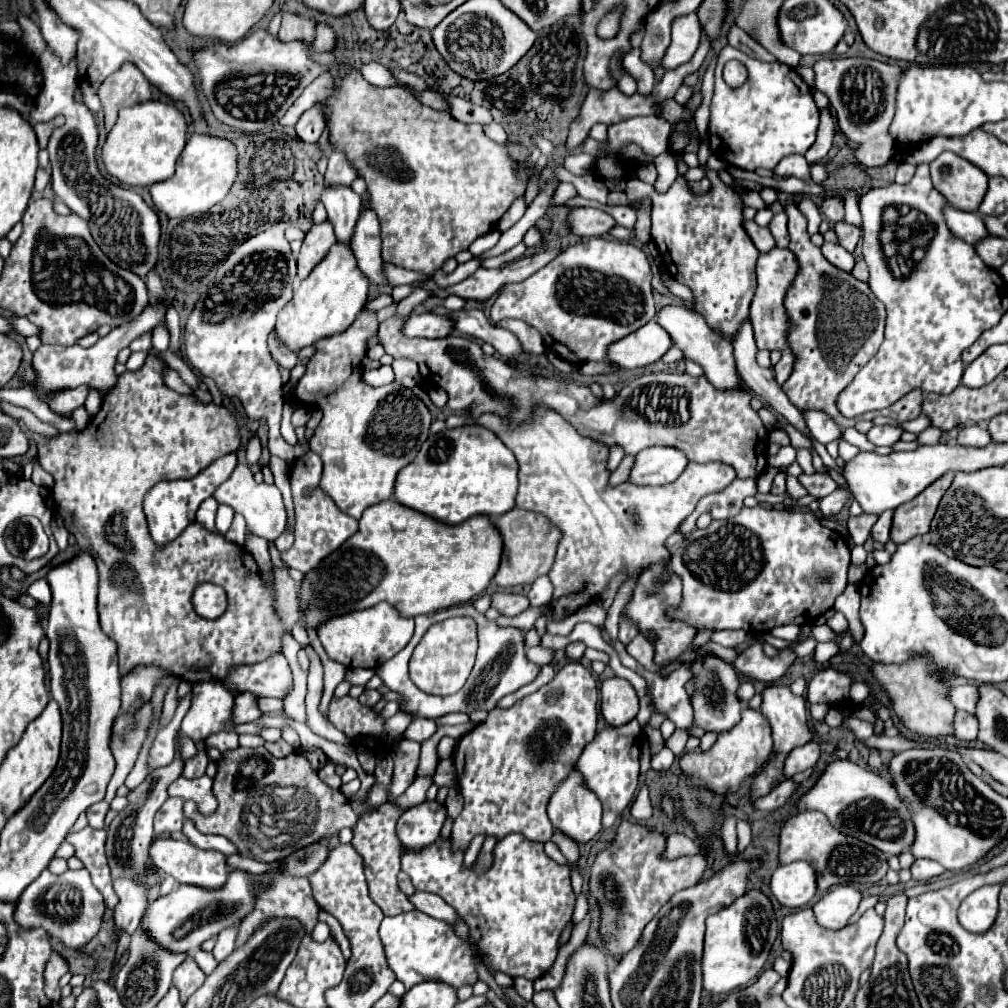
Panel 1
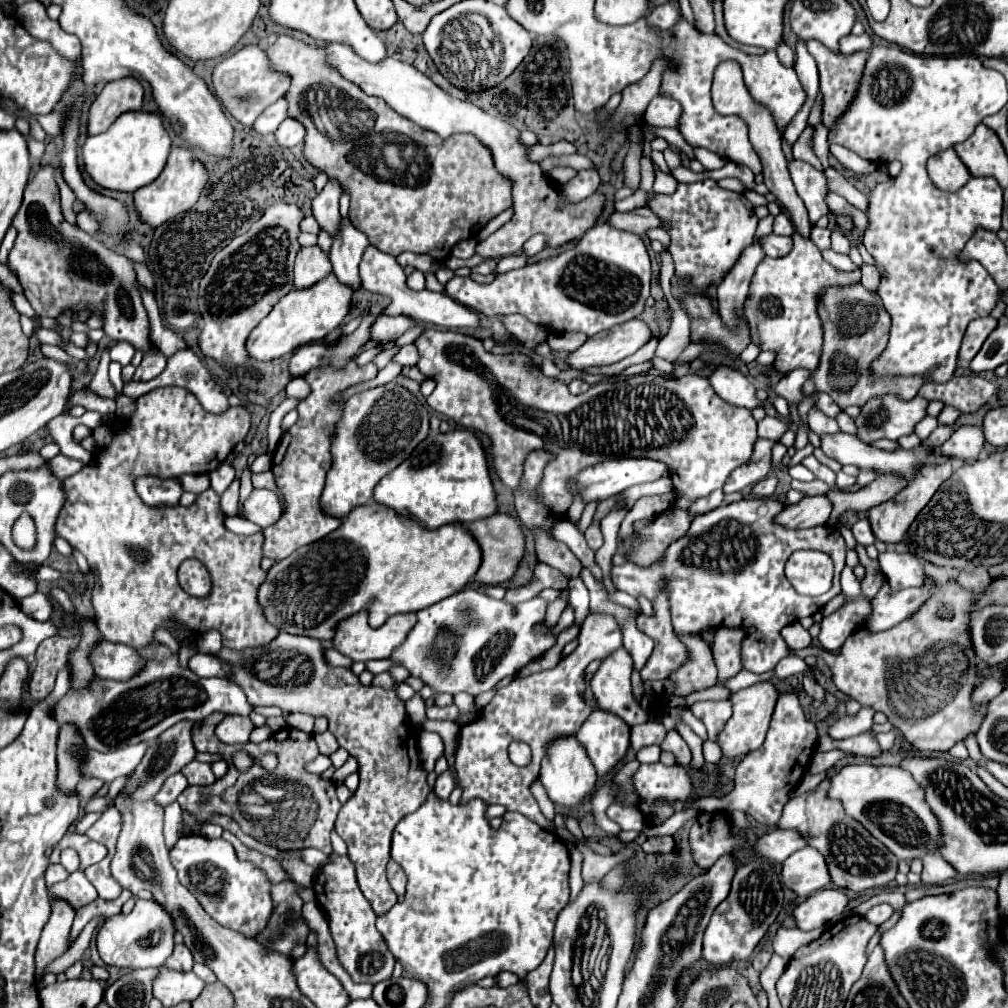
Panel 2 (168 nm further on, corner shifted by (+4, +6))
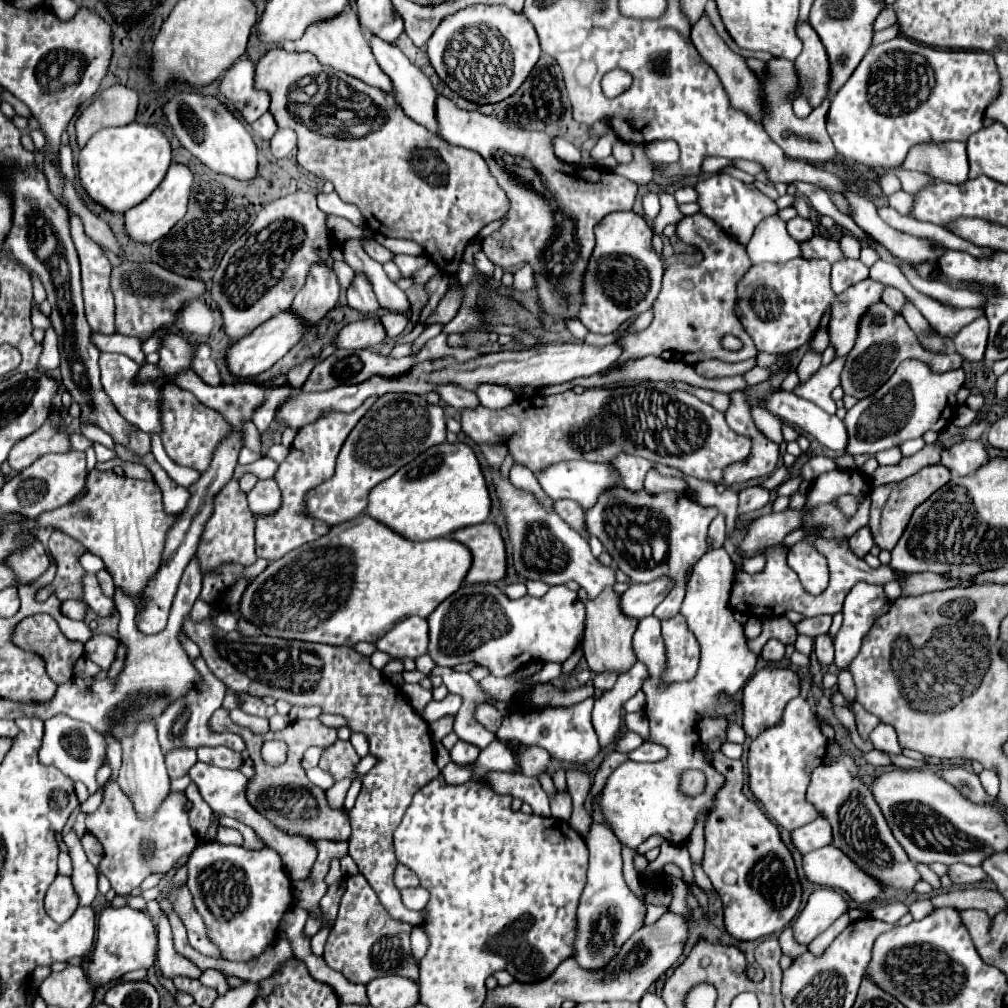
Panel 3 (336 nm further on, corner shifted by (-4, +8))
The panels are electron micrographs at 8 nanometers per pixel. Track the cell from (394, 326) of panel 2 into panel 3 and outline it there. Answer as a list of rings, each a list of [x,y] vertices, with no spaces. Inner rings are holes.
[[[378,317],[360,319],[354,323],[348,323],[334,339],[332,345],[336,349],[368,349],[386,339],[386,331]]]

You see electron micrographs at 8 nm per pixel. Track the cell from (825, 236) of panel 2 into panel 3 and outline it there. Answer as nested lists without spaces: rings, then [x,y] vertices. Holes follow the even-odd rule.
[[[844,235],[842,239],[840,239],[840,247],[842,247],[842,251],[844,251],[844,255],[846,257],[850,257],[850,259],[858,259],[860,257],[860,241],[856,239],[856,237],[852,237],[852,235]]]

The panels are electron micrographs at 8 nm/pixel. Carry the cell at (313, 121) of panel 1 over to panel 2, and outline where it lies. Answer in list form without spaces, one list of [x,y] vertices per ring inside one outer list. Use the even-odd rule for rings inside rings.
[[[292,117],[282,121],[282,125],[276,129],[276,139],[282,147],[294,147],[302,143],[304,137],[306,137],[306,129],[302,127],[300,121],[294,121]]]

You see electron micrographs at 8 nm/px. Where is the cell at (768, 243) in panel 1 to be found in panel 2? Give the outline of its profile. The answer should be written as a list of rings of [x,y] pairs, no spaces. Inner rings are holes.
[[[776,233],[760,237],[760,247],[764,249],[764,253],[768,257],[782,257],[782,255],[786,255],[790,251],[790,245],[792,245],[790,237],[782,237],[782,235],[776,235]]]

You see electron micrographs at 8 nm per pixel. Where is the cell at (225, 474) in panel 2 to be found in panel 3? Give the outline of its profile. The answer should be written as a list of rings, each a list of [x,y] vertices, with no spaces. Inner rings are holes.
[[[151,435],[152,454],[160,466],[179,485],[188,488],[200,477],[200,473],[192,468],[176,465],[167,455],[159,435]]]

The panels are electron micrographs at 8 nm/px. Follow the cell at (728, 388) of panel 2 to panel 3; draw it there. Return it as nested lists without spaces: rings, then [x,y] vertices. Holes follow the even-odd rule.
[[[772,391],[764,395],[762,403],[770,409],[770,413],[778,415],[794,427],[800,427],[804,433],[812,435],[832,451],[846,449],[844,423],[836,415],[828,415],[820,407],[816,407],[812,401],[796,397],[794,393]]]

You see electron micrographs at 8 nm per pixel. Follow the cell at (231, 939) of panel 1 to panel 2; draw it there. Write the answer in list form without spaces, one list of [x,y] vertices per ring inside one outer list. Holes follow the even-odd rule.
[[[184,835],[170,849],[170,861],[178,871],[178,879],[202,903],[206,913],[220,925],[238,929],[246,937],[256,937],[272,913],[270,883],[264,873],[248,863],[238,861],[232,845],[224,839],[208,839],[202,835]]]

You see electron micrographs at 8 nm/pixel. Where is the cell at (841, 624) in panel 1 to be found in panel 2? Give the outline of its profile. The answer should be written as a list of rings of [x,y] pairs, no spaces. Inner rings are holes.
[[[844,567],[842,571],[842,593],[848,603],[820,621],[818,641],[826,651],[838,651],[852,631],[864,627],[864,621],[870,615],[870,601],[862,597],[860,581],[850,567]]]

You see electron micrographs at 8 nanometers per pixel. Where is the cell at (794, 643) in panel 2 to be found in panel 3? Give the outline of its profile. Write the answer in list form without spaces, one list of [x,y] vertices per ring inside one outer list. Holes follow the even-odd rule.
[[[830,635],[814,637],[814,653],[816,653],[820,665],[832,665],[834,663],[834,643],[832,643]]]

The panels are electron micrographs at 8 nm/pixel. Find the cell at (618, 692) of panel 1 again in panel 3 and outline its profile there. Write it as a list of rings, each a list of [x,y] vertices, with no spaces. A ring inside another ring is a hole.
[[[606,587],[594,599],[590,599],[584,589],[580,589],[578,597],[582,599],[582,603],[586,607],[586,631],[584,631],[582,647],[584,647],[584,657],[586,657],[590,671],[594,671],[594,673],[602,673],[602,671],[626,673],[636,663],[634,651],[630,651],[630,643],[632,643],[632,635],[638,627],[638,621],[630,619],[622,613],[620,595],[612,587]]]

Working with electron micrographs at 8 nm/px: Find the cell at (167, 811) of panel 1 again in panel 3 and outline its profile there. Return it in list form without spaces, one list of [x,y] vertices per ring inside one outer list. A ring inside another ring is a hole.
[[[170,749],[166,753],[166,769],[170,777],[182,777],[194,765],[196,751],[194,749]]]

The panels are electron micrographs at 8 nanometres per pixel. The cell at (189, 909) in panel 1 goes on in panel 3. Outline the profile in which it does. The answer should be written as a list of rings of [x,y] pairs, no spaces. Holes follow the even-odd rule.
[[[108,903],[100,915],[102,919],[98,919],[98,941],[94,943],[92,959],[88,963],[86,973],[88,983],[94,989],[110,983],[112,979],[120,979],[128,971],[150,969],[154,965],[154,947],[156,947],[154,925],[142,911],[136,911],[132,907],[112,907]]]

